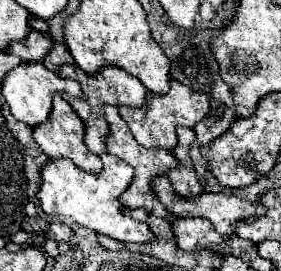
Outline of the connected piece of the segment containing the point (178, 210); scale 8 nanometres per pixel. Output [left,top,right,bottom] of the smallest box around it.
[152,176,264,236]

